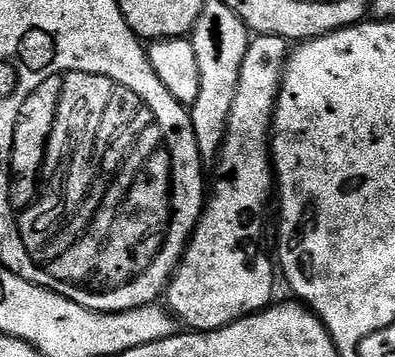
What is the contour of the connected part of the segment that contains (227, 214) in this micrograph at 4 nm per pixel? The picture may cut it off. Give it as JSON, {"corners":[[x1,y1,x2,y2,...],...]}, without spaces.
{"corners":[[254,35,247,46,247,54,243,54,243,66,239,66,239,78,235,86,235,98,231,98,231,110,225,123,225,140,221,144,221,150,215,157,215,163,211,168,211,183,207,188,207,203,205,212,201,216,201,221,197,224,197,229,193,231,193,236,189,239,189,245,185,247,183,258,175,270,175,274,169,279,169,287,165,289,164,299,167,307,178,321,186,329,194,332,214,332,217,328,227,326,236,320,242,320,245,316,253,316,256,312,262,312,264,308,270,307,274,303,273,297,273,272,275,276,275,264,265,253,265,244,261,239,265,236,265,207,269,204,269,192,275,188,275,173,271,167,271,129,273,127,273,109,277,106,277,95,281,92,281,73,285,71,285,62,291,55,290,41,279,38,278,36]]}

